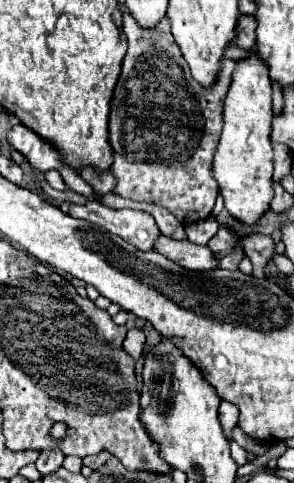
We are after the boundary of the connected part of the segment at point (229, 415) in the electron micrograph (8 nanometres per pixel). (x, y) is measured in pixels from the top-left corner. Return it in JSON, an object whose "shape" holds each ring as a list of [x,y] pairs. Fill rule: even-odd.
{"shape":[[[222,401],[218,413],[220,413],[220,423],[222,423],[222,429],[224,429],[224,435],[226,435],[228,439],[232,439],[230,431],[232,431],[232,427],[238,423],[238,407],[236,407],[234,403]]]}

